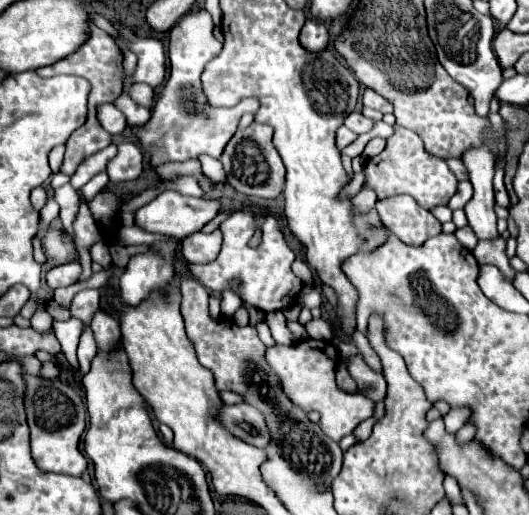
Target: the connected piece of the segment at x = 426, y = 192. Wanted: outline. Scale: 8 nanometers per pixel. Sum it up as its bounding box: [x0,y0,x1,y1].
[366,127,458,211]

